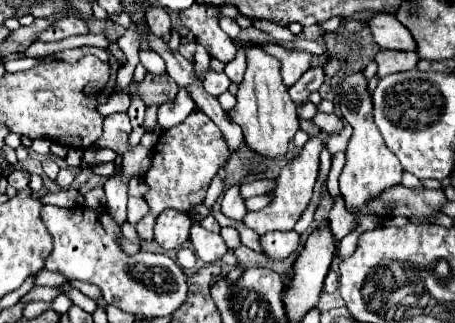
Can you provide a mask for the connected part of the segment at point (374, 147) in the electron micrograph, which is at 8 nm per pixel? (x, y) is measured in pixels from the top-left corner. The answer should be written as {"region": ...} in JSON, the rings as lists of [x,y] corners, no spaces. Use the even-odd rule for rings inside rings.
{"region":[[[361,72],[345,74],[343,86],[341,86],[339,108],[341,108],[343,118],[353,126],[353,136],[351,136],[347,150],[345,150],[347,162],[345,162],[345,168],[339,176],[339,186],[341,186],[343,198],[345,198],[345,208],[349,210],[349,214],[357,222],[357,226],[345,238],[339,240],[339,248],[337,248],[339,258],[349,258],[359,244],[359,236],[365,230],[373,230],[373,228],[381,226],[385,220],[381,214],[365,214],[361,210],[367,206],[367,202],[371,202],[373,198],[379,198],[379,194],[383,194],[391,186],[401,184],[403,168],[401,168],[397,156],[385,146],[385,142],[383,142],[375,122],[373,122],[373,104],[371,104],[371,96],[367,92],[367,80]]]}

